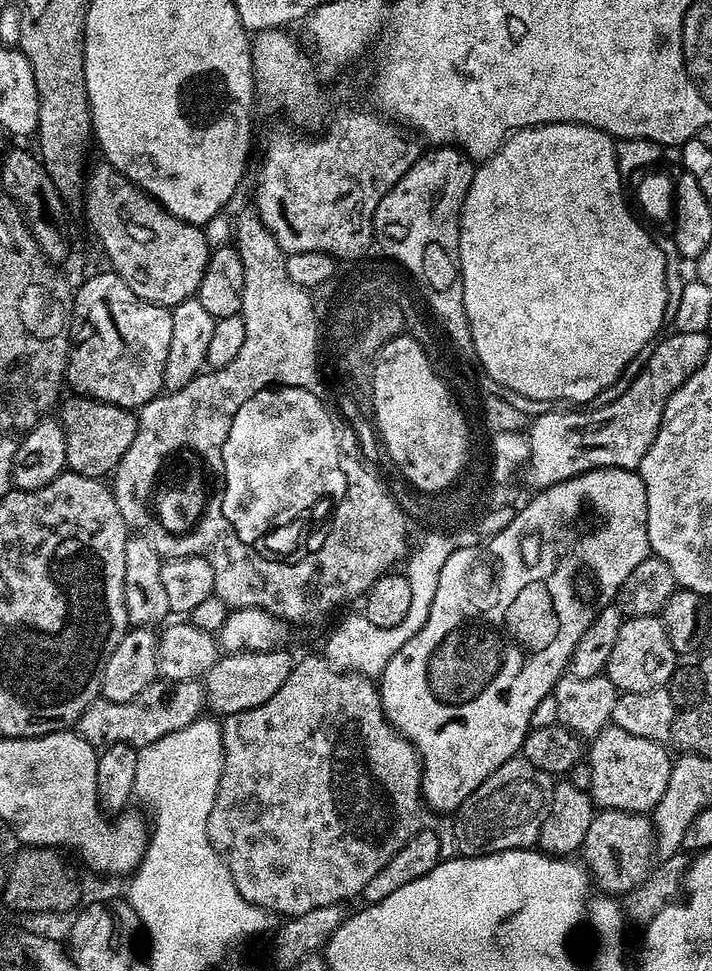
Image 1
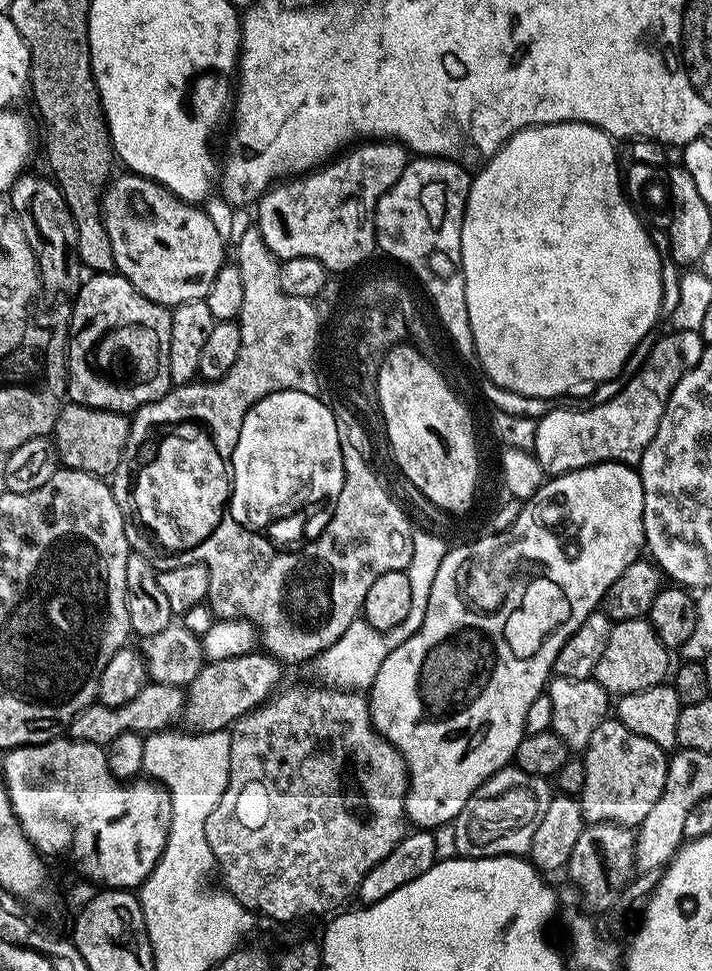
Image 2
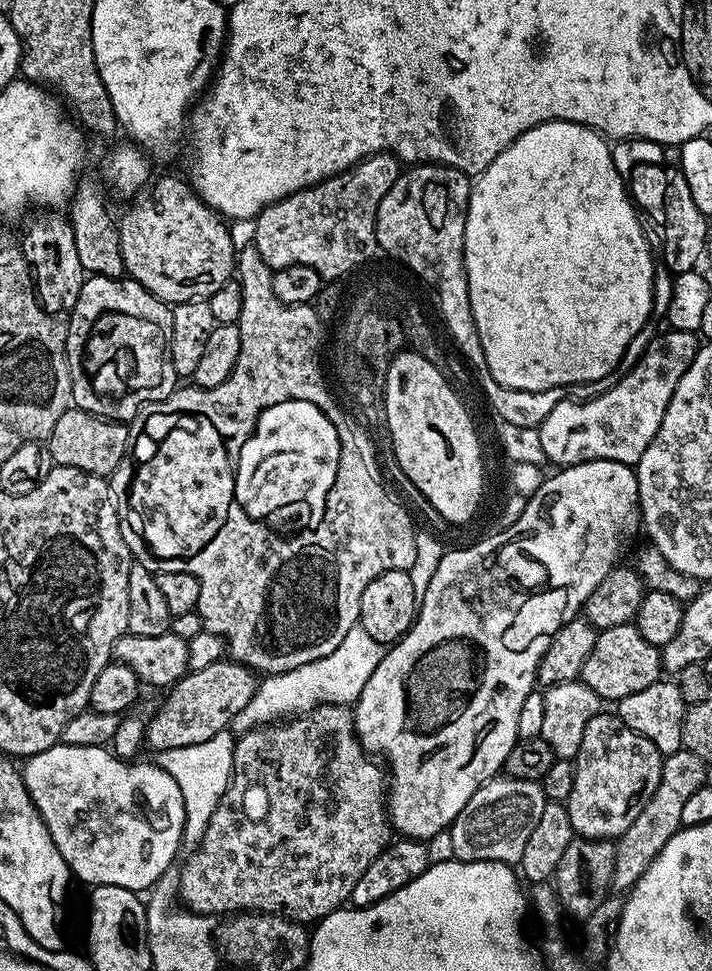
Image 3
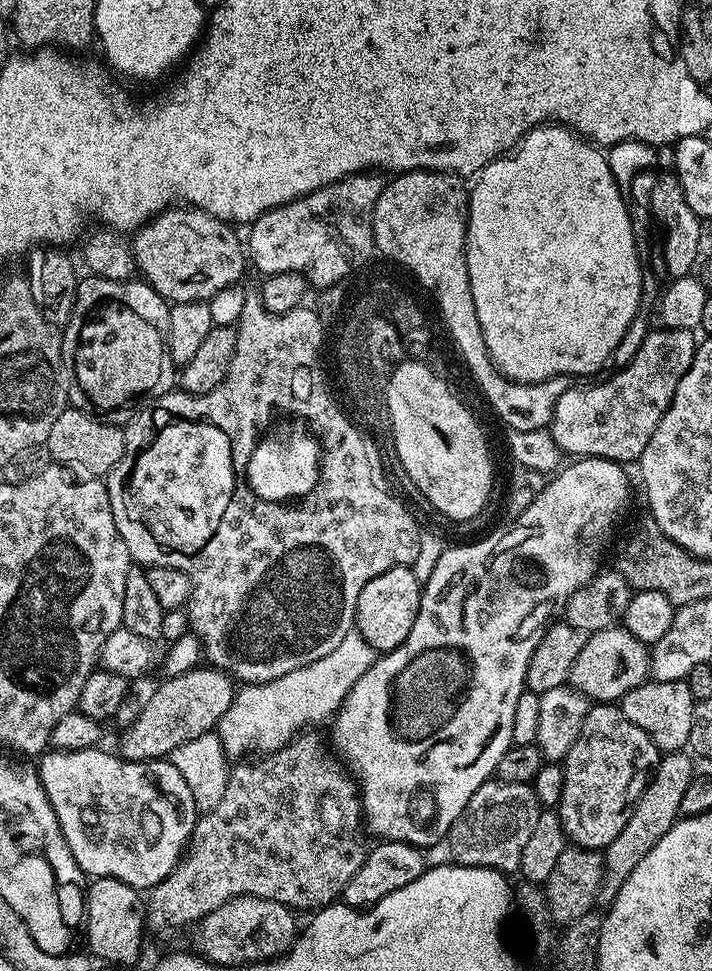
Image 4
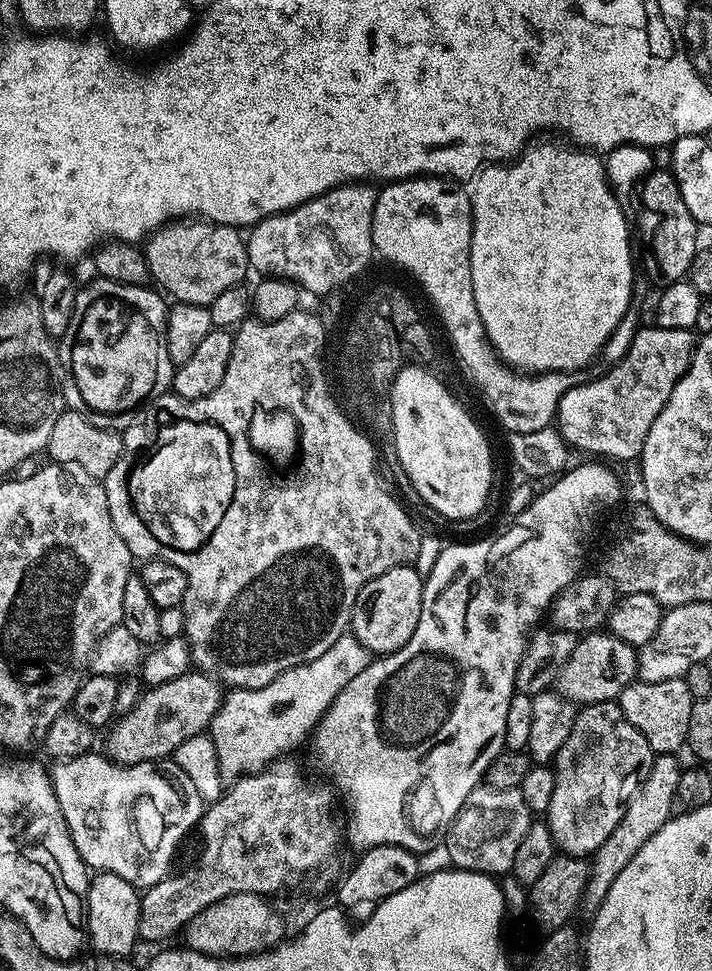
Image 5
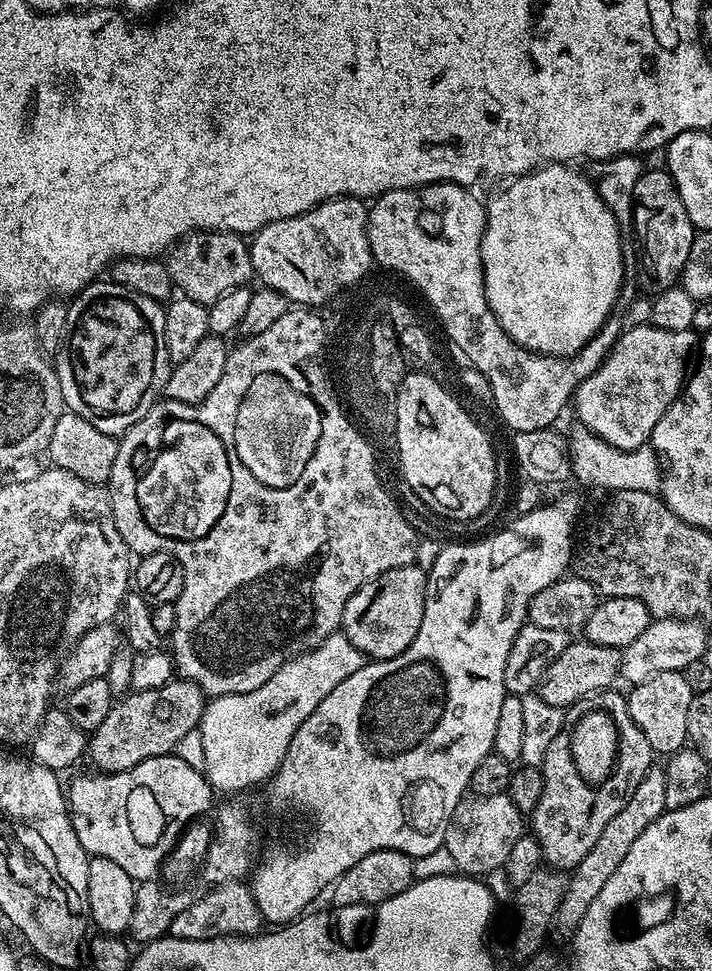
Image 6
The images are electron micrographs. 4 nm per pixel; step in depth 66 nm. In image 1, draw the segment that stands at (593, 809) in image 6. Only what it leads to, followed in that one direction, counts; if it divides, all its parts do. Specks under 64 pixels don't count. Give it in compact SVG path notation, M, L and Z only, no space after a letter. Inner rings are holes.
M609 726L601 730L597 736L591 737L590 743L586 748L586 762L590 766L590 795L592 797L593 805L597 809L603 810L609 808L610 810L622 810L623 812L643 812L645 814L651 813L658 806L658 802L662 798L662 794L666 794L666 782L670 782L670 770L672 769L673 757L668 756L669 749L658 740L651 740L650 738L638 738L638 734L626 734L626 730Z

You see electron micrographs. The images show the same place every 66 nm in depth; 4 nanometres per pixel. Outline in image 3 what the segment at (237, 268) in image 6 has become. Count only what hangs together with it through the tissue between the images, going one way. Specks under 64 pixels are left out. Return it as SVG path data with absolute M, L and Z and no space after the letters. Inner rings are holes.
M164 176L155 180L147 189L148 196L137 195L133 199L137 200L121 214L120 220L118 216L118 242L122 246L125 273L169 306L191 300L207 300L214 290L226 286L226 282L233 279L236 270L238 248L232 245L229 225L196 195L187 179Z

